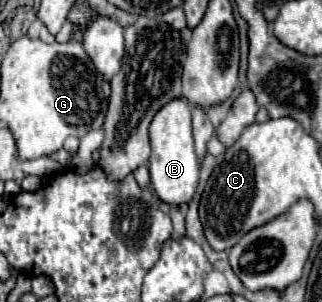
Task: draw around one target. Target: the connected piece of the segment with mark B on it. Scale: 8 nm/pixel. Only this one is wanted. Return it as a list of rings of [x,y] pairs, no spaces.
[[[185,100],[169,102],[169,106],[163,106],[151,126],[151,158],[149,158],[149,170],[151,170],[151,186],[155,194],[171,206],[189,204],[197,184],[199,184],[199,158],[193,148],[193,136],[191,136],[191,112],[189,104]]]

